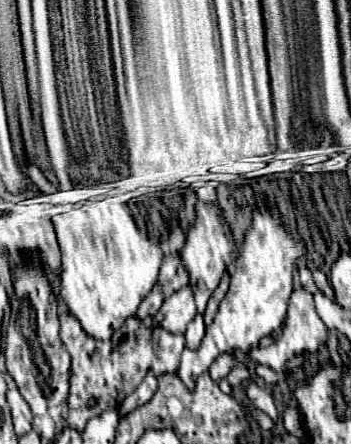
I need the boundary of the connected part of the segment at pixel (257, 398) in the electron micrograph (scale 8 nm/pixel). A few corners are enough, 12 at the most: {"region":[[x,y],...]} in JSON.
{"region":[[255,383],[246,393],[256,408],[269,414],[274,422],[279,413],[272,395]]}

